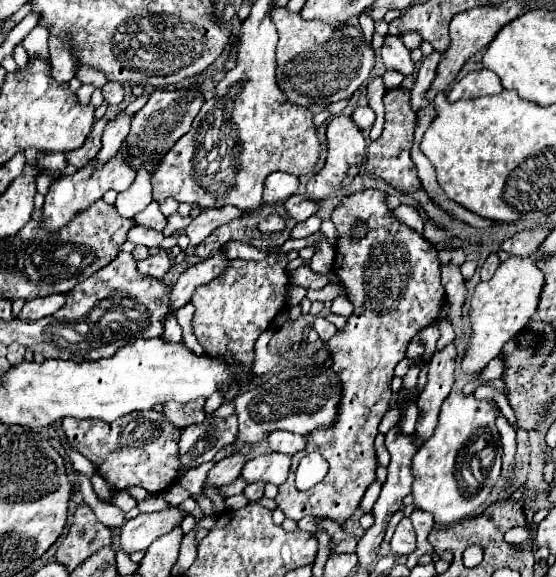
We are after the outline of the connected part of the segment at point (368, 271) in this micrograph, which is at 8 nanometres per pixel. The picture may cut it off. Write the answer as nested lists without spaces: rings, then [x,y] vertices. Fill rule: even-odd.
[[[366,189],[358,195],[368,201],[364,207],[354,207],[354,195],[350,195],[332,211],[332,223],[338,231],[332,273],[344,287],[348,301],[354,305],[354,313],[348,317],[346,327],[336,331],[336,335],[326,343],[332,355],[332,369],[342,383],[336,423],[304,435],[304,439],[308,439],[306,449],[292,457],[290,475],[278,487],[276,503],[286,517],[294,521],[314,515],[344,525],[352,517],[366,489],[376,479],[374,473],[378,463],[374,437],[378,435],[378,425],[392,401],[390,383],[394,367],[406,357],[408,343],[416,331],[424,325],[432,325],[446,303],[446,293],[440,285],[436,247],[404,223],[396,221],[384,203],[384,195],[386,193],[378,189]],[[360,219],[368,223],[368,233],[362,241],[350,243],[350,229]],[[310,451],[318,451],[330,463],[330,471],[324,481],[312,489],[298,491],[294,485],[294,471],[298,461]]]

